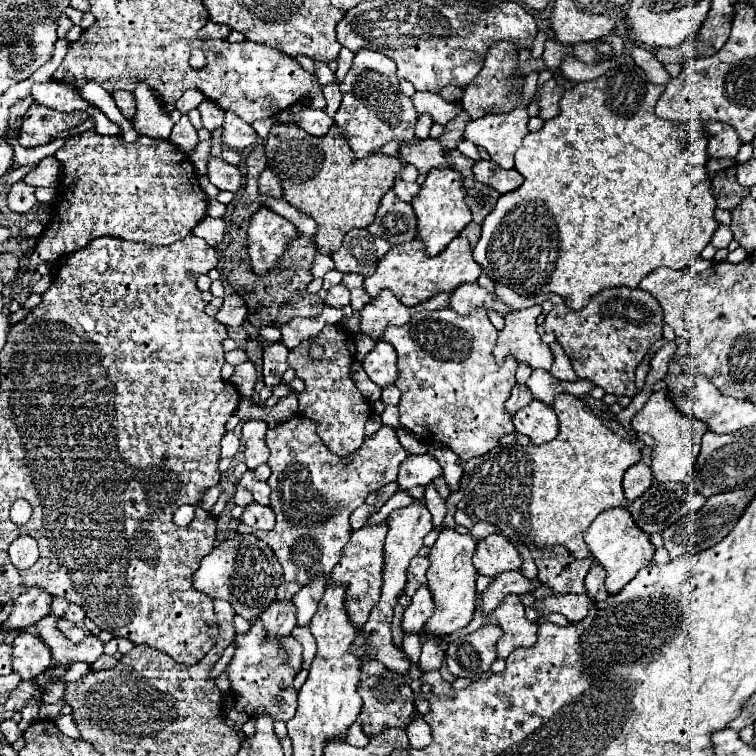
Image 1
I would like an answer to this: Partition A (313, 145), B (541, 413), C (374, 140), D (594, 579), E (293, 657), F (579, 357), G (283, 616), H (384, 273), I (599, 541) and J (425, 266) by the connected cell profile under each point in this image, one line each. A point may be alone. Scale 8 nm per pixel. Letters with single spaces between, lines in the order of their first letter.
A
B
C
D
E
F
G
H J
I

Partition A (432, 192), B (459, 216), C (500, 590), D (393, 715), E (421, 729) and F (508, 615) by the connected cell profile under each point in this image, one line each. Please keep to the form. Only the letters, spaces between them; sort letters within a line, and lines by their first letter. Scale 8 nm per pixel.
A B
C
D
E
F

